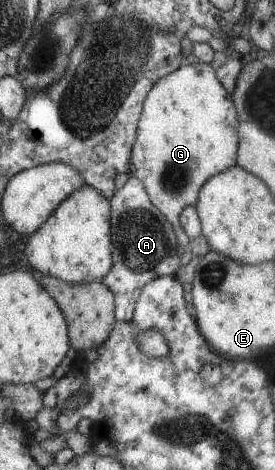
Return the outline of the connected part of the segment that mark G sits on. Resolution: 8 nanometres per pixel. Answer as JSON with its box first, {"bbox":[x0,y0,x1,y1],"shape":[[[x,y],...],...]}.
{"bbox":[129,62,239,246],"shape":[[[183,62],[177,69],[160,77],[145,96],[129,161],[151,203],[172,225],[178,246],[185,246],[190,240],[179,221],[181,210],[194,205],[200,185],[209,176],[236,164],[239,123],[232,97],[223,89],[209,64]]]}

